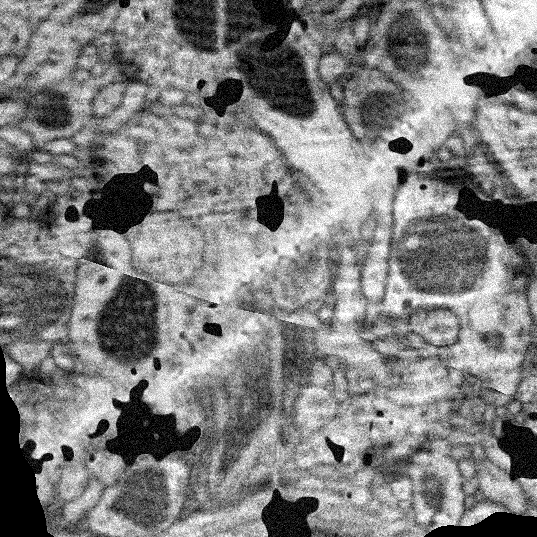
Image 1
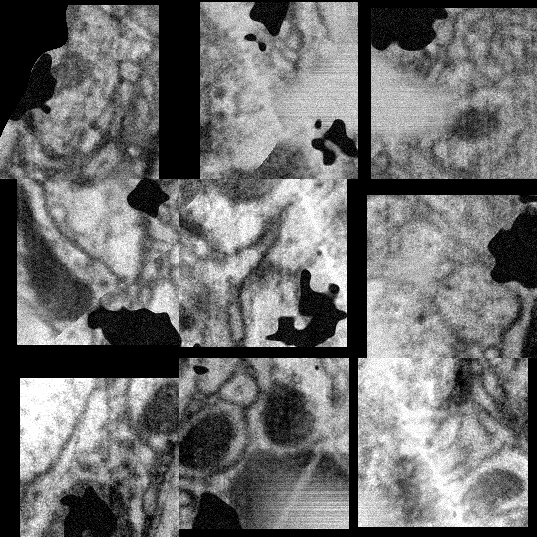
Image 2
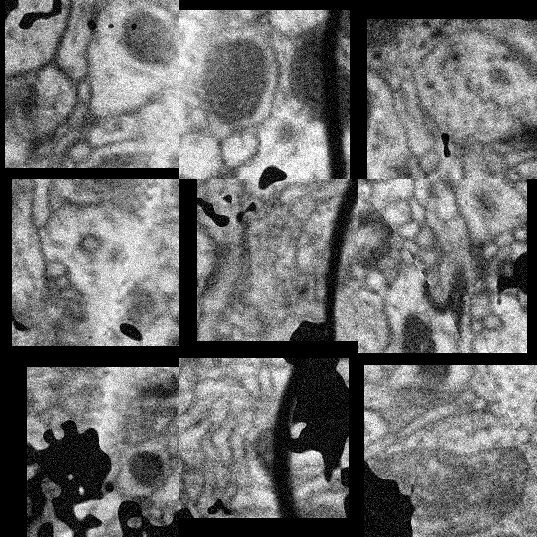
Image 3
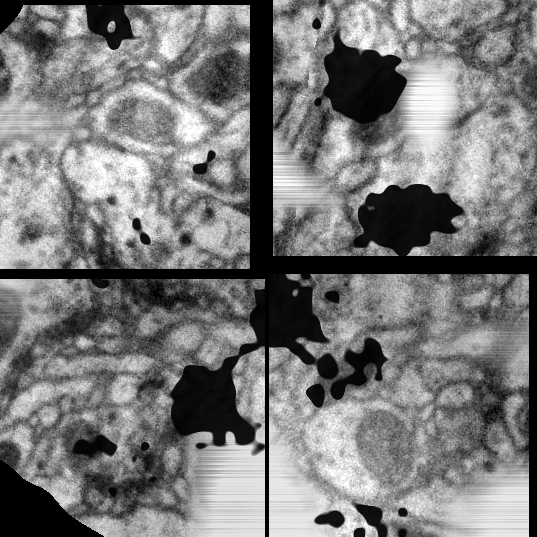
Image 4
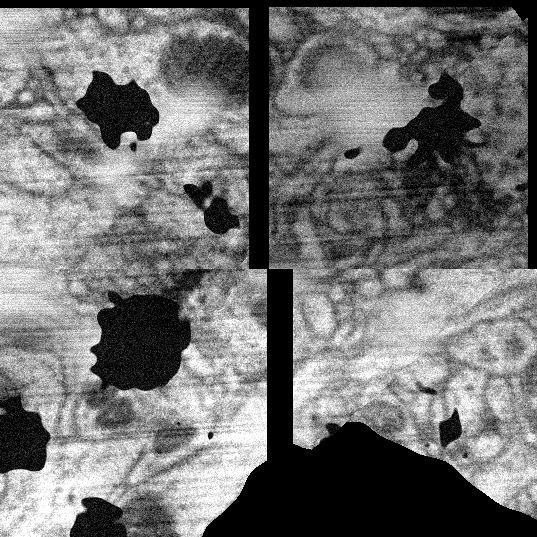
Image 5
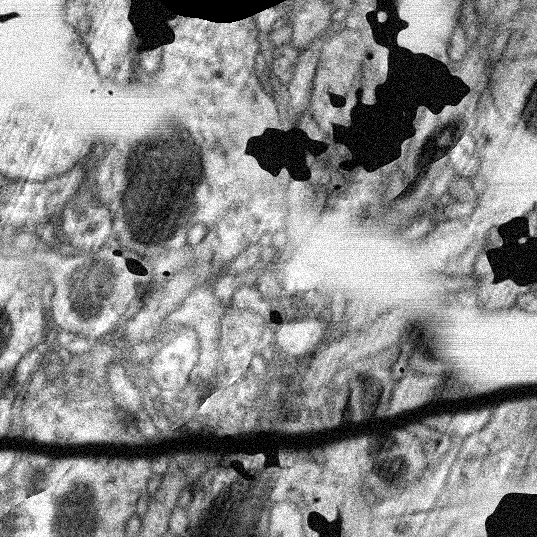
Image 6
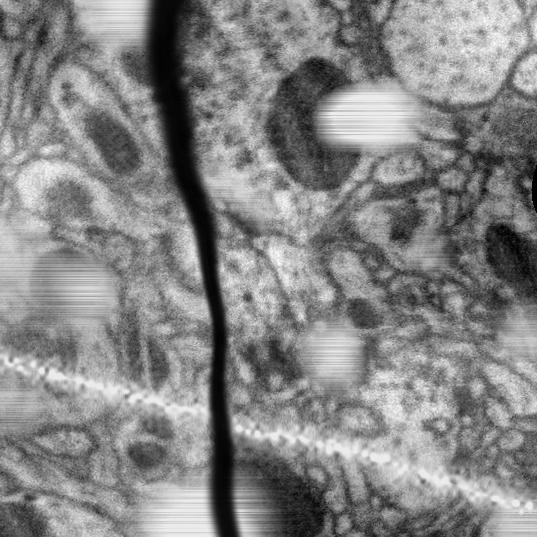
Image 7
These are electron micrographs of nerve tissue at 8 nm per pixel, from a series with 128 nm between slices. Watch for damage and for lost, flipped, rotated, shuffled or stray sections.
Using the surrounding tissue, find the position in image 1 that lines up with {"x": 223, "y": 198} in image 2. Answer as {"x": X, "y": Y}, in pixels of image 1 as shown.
{"x": 439, "y": 215}

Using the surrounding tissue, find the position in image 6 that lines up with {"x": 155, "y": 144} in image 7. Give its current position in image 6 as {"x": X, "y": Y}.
{"x": 381, "y": 187}

